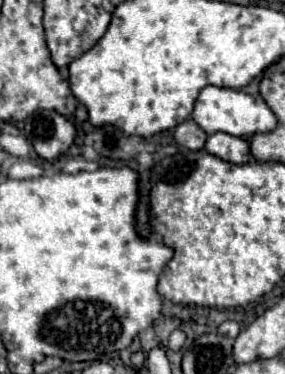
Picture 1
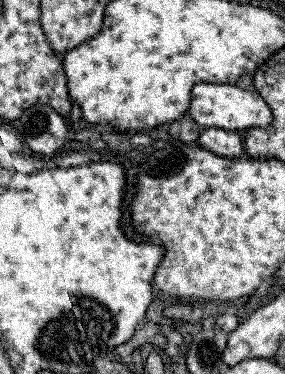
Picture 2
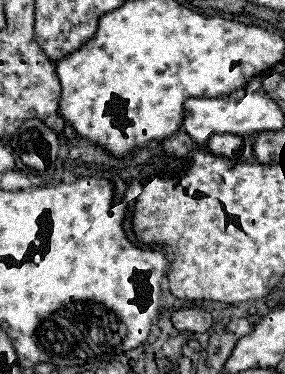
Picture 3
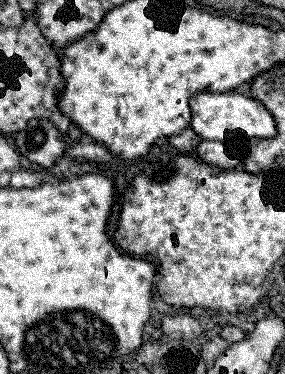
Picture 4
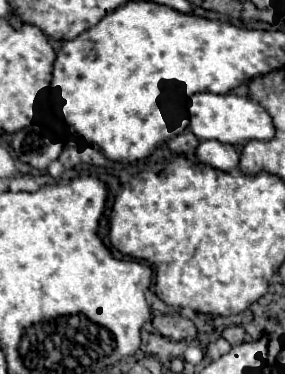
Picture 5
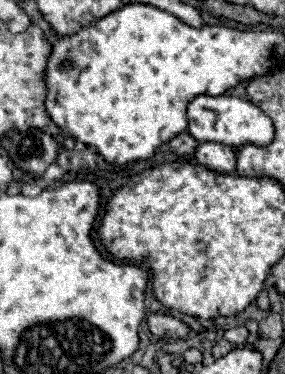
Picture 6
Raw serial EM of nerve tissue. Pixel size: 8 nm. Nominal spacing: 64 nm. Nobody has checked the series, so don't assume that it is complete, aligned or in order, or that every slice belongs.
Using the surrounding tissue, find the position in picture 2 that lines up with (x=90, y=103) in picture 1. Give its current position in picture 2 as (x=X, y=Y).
(x=86, y=96)

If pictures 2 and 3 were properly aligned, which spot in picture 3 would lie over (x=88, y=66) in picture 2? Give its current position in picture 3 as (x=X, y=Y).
(x=84, y=78)

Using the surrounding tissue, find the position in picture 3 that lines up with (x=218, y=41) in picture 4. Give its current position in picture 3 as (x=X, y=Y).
(x=210, y=46)

